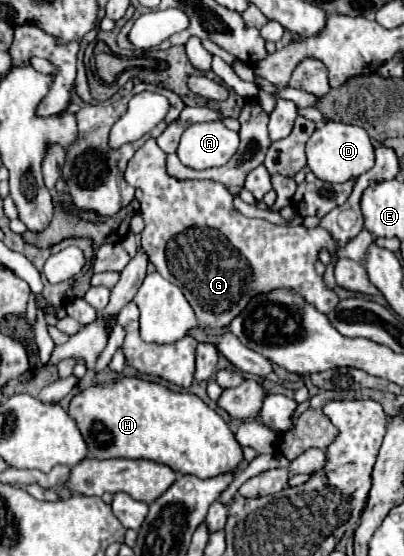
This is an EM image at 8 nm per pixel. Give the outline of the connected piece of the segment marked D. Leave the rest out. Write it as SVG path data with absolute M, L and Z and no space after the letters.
M326 121L320 125L306 143L306 157L310 171L328 183L344 183L356 179L374 167L374 145L362 127Z

